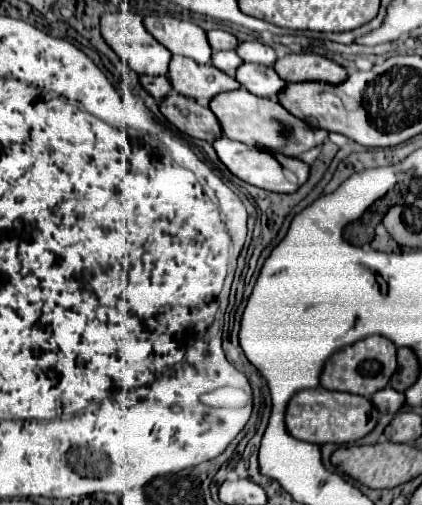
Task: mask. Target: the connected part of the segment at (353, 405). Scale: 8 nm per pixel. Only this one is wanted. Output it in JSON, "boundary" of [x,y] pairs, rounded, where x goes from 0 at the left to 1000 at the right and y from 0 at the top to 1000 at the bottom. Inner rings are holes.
{"boundary":[[[742,766],[742,770],[718,770],[690,786],[675,810],[675,846],[709,873],[727,873],[746,881],[765,881],[765,877],[818,881],[865,865],[889,846],[884,818],[889,810],[879,794],[865,786]]]}

